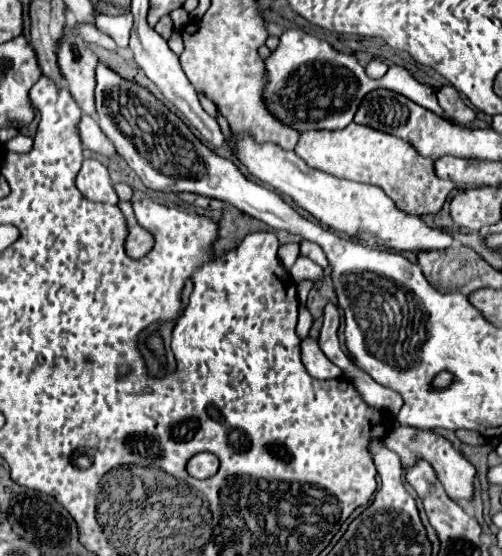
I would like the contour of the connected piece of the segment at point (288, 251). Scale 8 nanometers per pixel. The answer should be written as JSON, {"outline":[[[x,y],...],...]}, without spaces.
{"outline":[[[299,243],[281,245],[278,250],[278,258],[284,267],[289,270],[300,254]]]}

